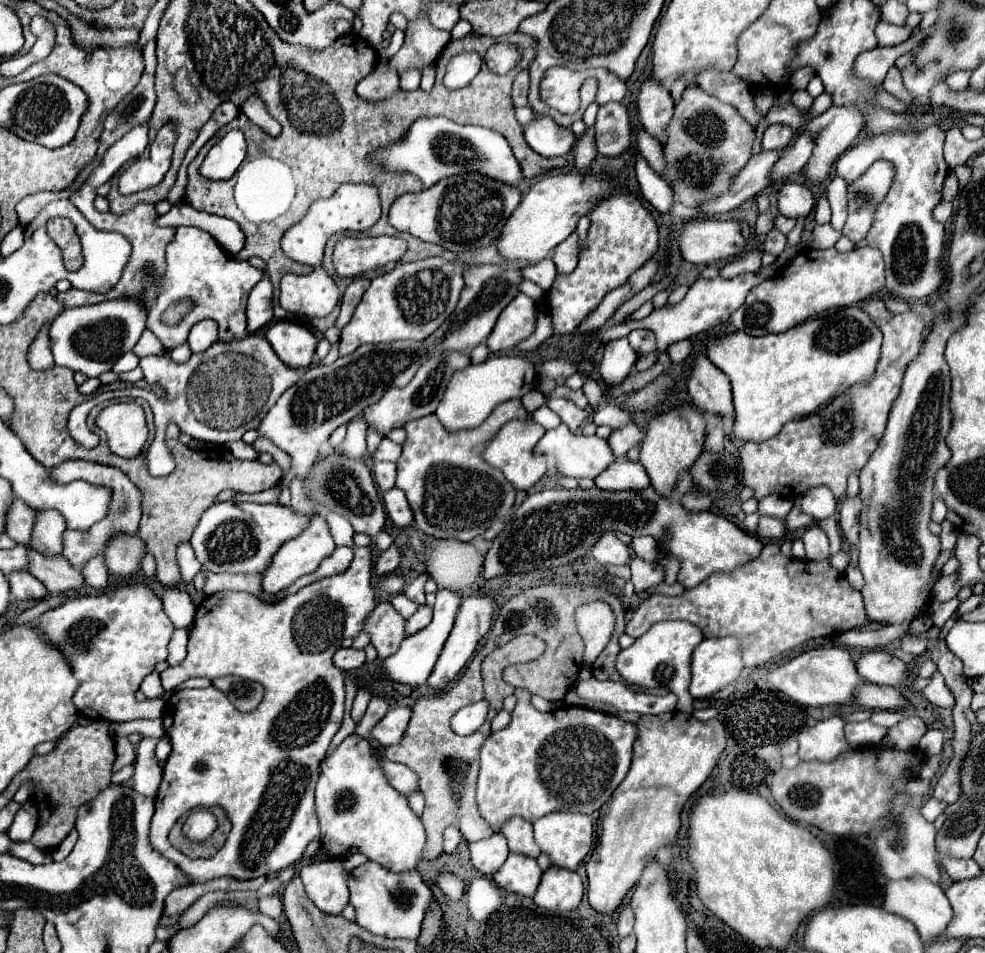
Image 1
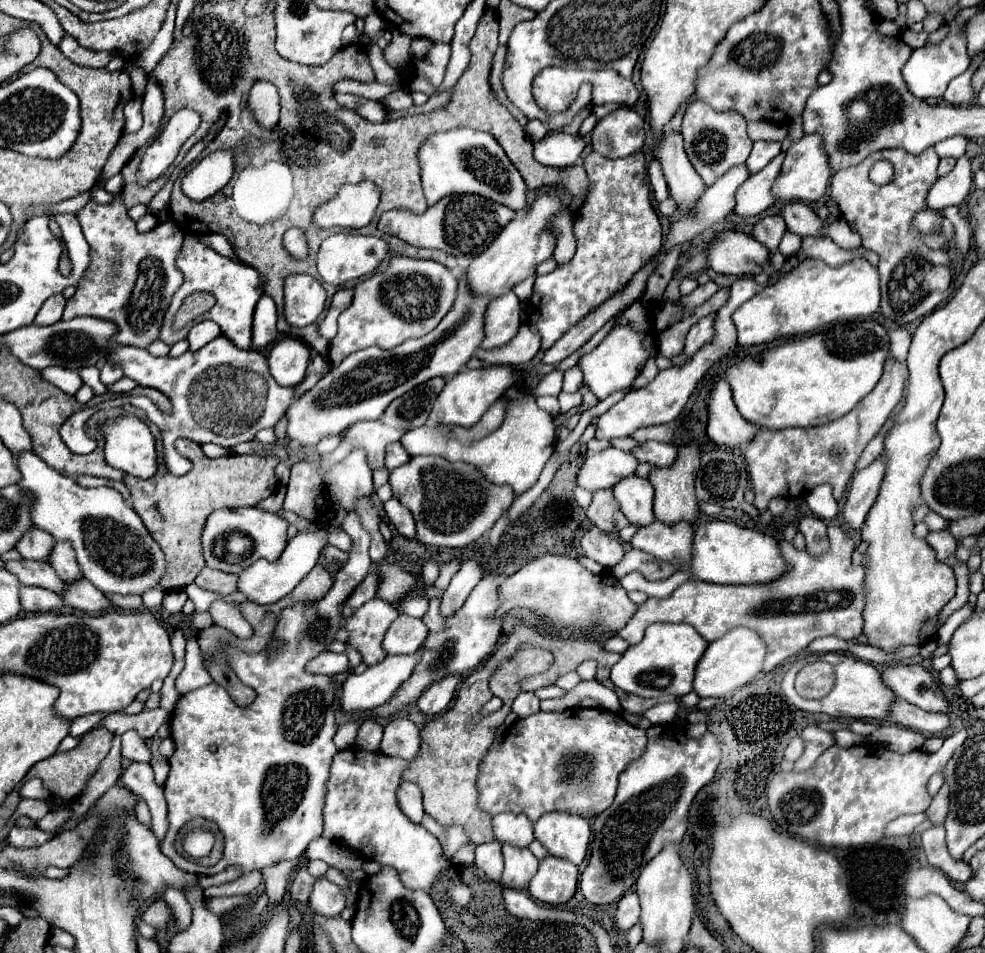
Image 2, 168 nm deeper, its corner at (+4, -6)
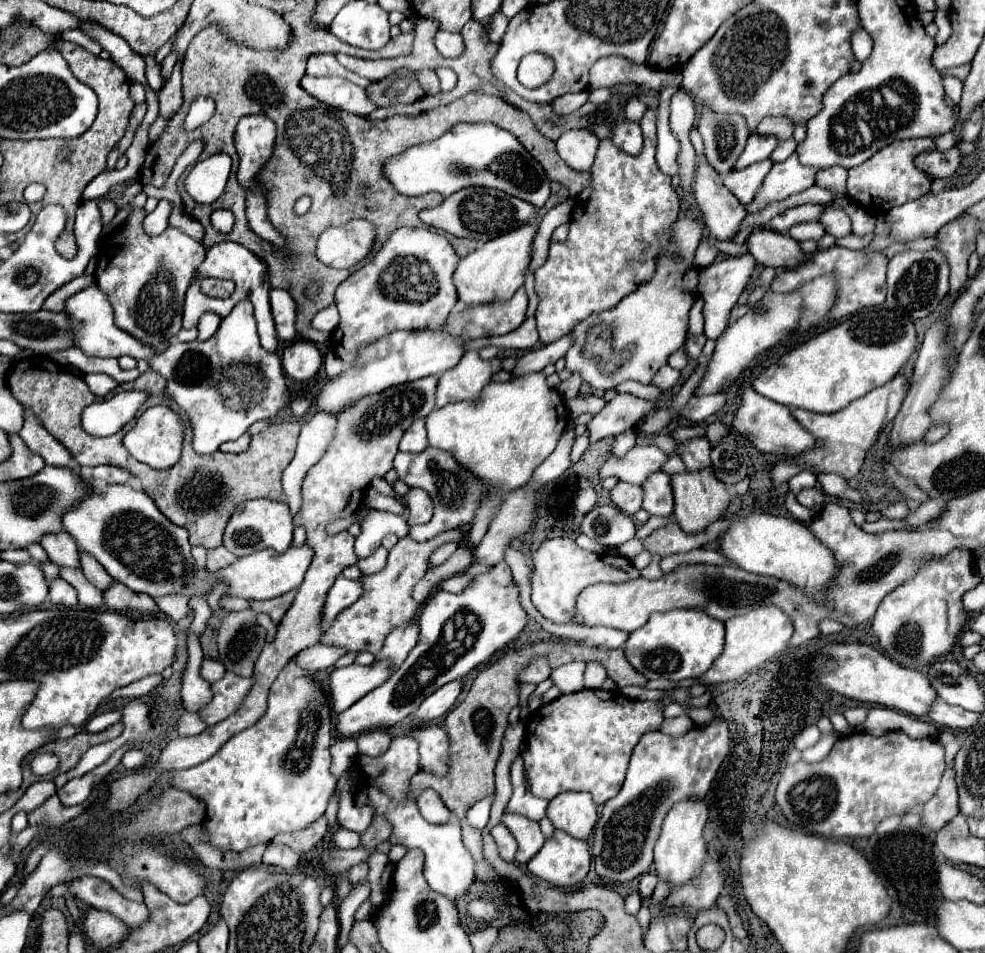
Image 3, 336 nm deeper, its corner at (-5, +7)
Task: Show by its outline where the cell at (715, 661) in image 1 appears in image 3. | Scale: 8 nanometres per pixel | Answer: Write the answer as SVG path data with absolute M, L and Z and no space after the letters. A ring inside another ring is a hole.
M759 605L745 615L737 615L733 619L725 621L725 629L727 629L725 649L723 649L721 657L715 659L715 663L711 665L709 671L705 671L703 675L697 677L705 685L739 679L743 673L759 667L761 663L773 659L779 651L787 649L789 639L793 635L793 621L777 605Z

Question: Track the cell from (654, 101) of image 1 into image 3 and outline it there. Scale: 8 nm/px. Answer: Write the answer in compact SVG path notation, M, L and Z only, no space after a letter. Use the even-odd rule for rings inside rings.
M703 157L699 159L693 191L703 211L703 219L709 233L719 241L733 239L739 231L739 225L747 217L747 211L725 189L719 173L713 171L713 167L709 167L709 163Z

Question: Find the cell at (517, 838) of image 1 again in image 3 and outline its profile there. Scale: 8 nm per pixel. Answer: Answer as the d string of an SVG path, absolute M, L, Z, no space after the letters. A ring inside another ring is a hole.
M517 757L511 763L511 785L513 785L513 795L511 795L511 801L507 805L507 811L525 815L533 821L541 821L545 817L549 801L531 795L531 789L525 781L525 771L523 771L523 759L521 757Z

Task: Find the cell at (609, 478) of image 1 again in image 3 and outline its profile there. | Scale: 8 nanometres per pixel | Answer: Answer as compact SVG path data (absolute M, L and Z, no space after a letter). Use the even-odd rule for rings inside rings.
M663 471L657 475L651 475L645 483L645 497L643 497L643 509L651 515L659 517L671 517L673 515L673 489L671 489L671 477Z

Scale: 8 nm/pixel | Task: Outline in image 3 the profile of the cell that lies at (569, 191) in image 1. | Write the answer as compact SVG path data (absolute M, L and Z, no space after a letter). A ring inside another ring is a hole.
M537 223L521 225L519 229L501 235L497 239L487 241L481 251L473 251L465 257L459 259L459 265L453 273L453 283L457 287L457 299L461 307L473 307L481 303L491 303L491 301L509 301L513 293L523 287L525 281L525 271L531 261L531 245L537 233Z

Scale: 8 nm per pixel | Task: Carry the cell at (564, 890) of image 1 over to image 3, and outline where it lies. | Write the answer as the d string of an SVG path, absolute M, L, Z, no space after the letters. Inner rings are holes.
M553 831L541 851L527 863L531 875L555 887L571 887L585 879L591 863L587 841Z

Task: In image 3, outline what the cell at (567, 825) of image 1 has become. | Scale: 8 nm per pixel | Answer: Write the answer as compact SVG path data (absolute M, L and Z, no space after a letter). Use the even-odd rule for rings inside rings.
M561 793L549 801L547 817L555 829L575 839L587 839L597 823L597 805L589 793Z

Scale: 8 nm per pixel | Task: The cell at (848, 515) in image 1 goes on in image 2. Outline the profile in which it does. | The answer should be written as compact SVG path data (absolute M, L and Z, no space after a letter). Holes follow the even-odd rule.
M876 458L868 468L854 474L846 504L842 510L844 522L850 530L860 530L860 526L864 524L868 508L872 508L872 504L878 496L878 488L880 488L882 478L884 478L882 458Z

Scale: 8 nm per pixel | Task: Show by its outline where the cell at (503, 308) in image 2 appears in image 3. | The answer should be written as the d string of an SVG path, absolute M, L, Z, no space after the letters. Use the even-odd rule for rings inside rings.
M521 287L505 303L487 303L477 307L453 309L447 317L447 331L461 339L479 339L491 335L505 335L525 321L527 293Z

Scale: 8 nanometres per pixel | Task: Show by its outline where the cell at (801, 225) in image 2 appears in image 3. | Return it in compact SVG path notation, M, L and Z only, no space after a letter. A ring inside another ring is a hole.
M829 205L825 209L825 215L821 215L819 223L825 227L827 233L831 233L837 239L851 233L851 219L849 219L849 215L845 215L845 211L837 211L837 207L833 207L833 205Z

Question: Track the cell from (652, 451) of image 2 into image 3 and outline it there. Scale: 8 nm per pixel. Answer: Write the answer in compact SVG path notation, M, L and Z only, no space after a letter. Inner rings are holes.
M693 439L687 445L679 445L679 457L683 459L687 471L691 471L691 473L703 471L703 469L713 471L709 451L711 451L711 445L707 439Z

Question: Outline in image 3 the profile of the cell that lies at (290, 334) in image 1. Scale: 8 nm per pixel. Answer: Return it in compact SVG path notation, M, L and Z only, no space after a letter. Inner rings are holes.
M299 339L297 343L291 343L283 351L283 369L287 377L295 381L309 381L313 379L323 365L323 357L319 349L305 339Z

